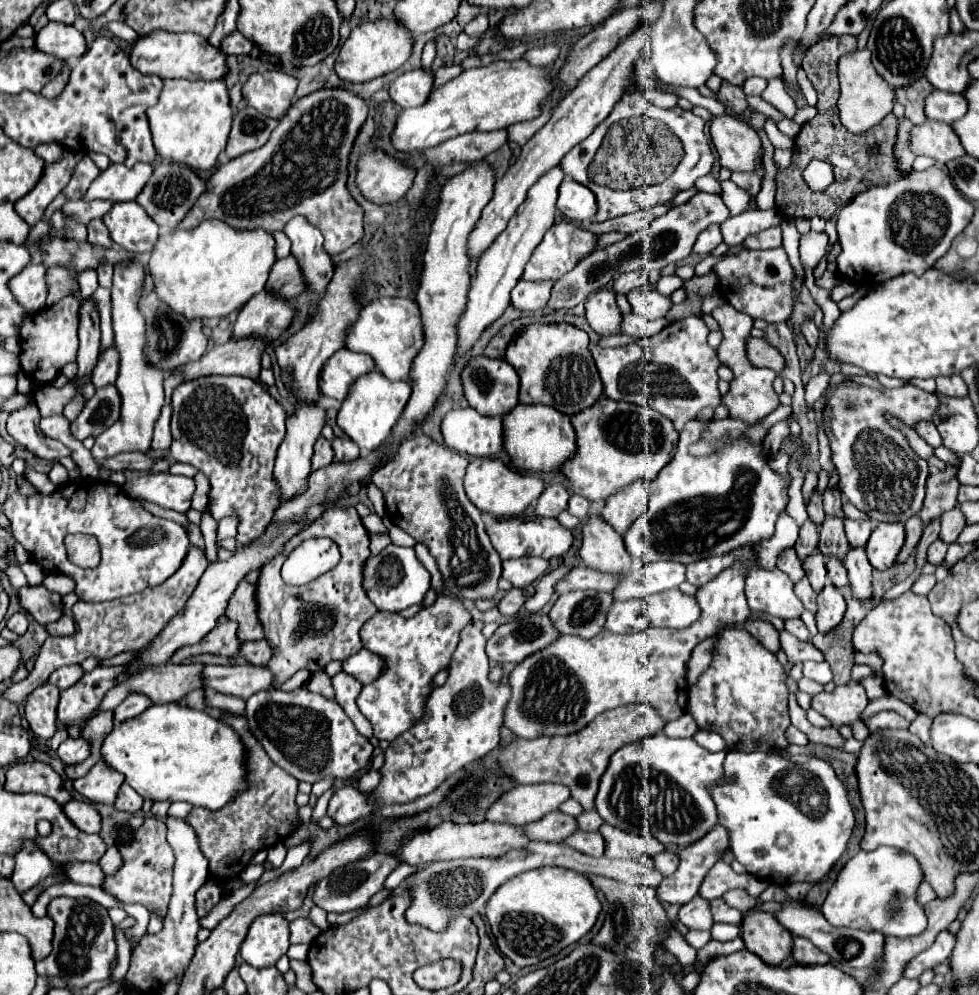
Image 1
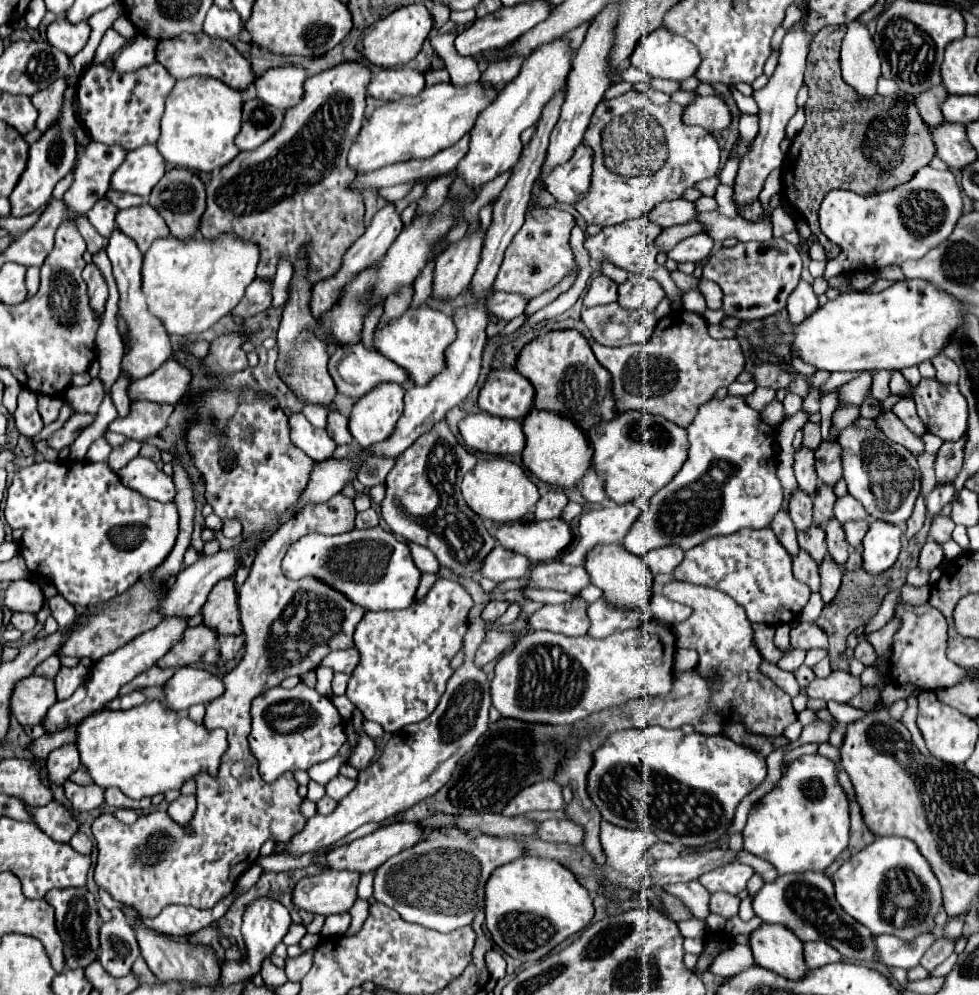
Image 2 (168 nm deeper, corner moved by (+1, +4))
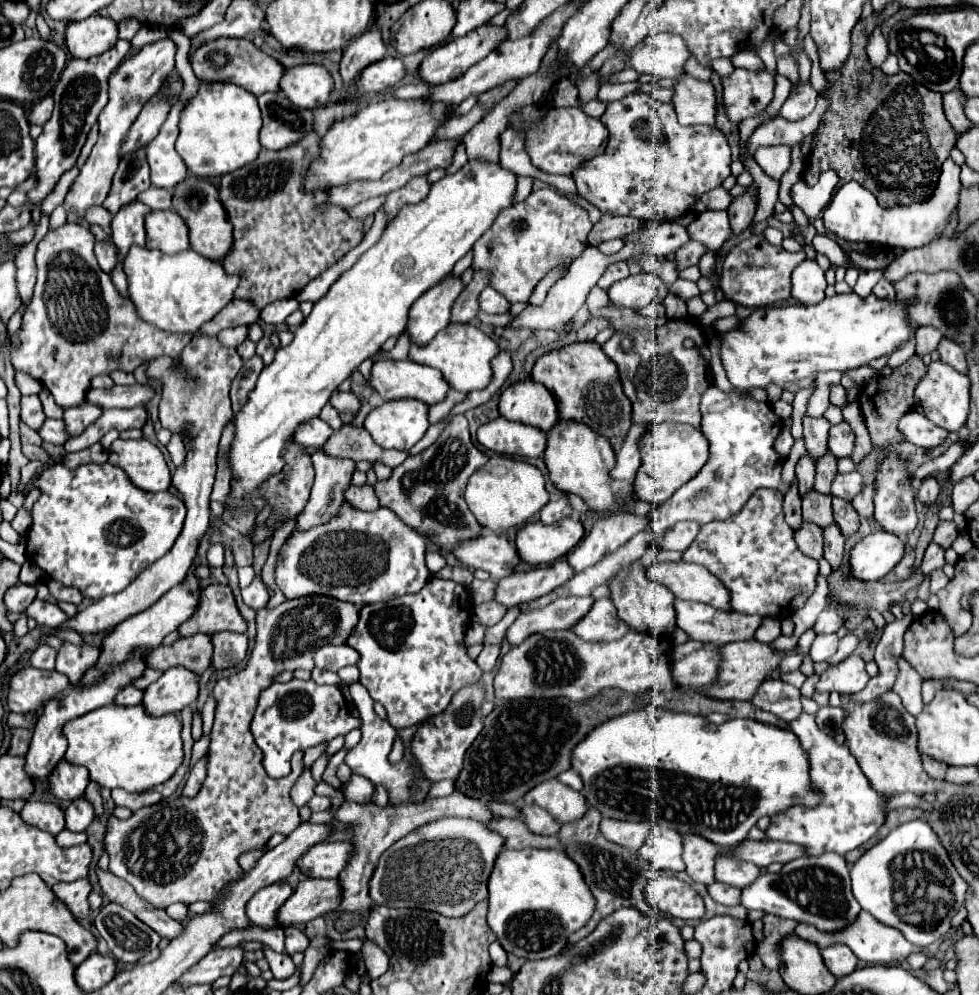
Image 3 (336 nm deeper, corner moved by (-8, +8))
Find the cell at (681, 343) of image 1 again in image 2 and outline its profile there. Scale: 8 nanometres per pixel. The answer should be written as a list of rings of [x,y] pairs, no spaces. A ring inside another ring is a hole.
[[[676,310],[658,320],[656,332],[644,344],[592,344],[596,360],[612,374],[616,408],[664,416],[686,428],[694,420],[698,406],[708,402],[718,388],[730,386],[744,370],[744,354],[738,340],[714,340],[706,326],[704,316]]]

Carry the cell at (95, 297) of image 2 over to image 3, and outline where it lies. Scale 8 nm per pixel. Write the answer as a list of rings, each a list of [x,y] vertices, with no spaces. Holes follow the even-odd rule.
[[[105,240],[105,242],[95,242],[95,256],[99,260],[99,266],[105,272],[111,272],[115,268],[115,264],[117,264],[119,252],[117,252],[113,240]]]

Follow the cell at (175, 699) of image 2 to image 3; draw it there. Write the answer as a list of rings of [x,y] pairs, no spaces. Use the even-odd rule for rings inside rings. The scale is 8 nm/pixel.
[[[177,666],[167,670],[157,682],[153,682],[145,690],[141,706],[151,716],[175,714],[181,712],[185,706],[193,704],[197,696],[199,696],[197,676]]]

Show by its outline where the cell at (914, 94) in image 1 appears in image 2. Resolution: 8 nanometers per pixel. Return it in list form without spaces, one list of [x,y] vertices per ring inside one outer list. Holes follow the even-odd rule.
[[[936,86],[928,92],[922,92],[916,96],[914,104],[920,112],[920,116],[924,118],[924,122],[930,126],[930,128],[936,128],[944,118],[942,118],[942,112],[940,112],[940,102],[946,98],[946,88],[944,86]]]

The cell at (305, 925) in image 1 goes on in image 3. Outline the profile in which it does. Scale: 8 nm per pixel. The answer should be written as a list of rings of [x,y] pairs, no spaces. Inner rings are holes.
[[[295,926],[285,928],[285,934],[287,934],[287,938],[285,938],[285,954],[293,956],[295,952],[305,952],[305,948],[309,946],[309,938],[299,928],[295,928]]]

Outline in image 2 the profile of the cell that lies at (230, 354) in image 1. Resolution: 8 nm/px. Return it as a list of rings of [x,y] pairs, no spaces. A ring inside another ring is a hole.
[[[176,358],[166,360],[156,372],[128,386],[132,400],[152,400],[176,404],[192,382],[192,370]]]

